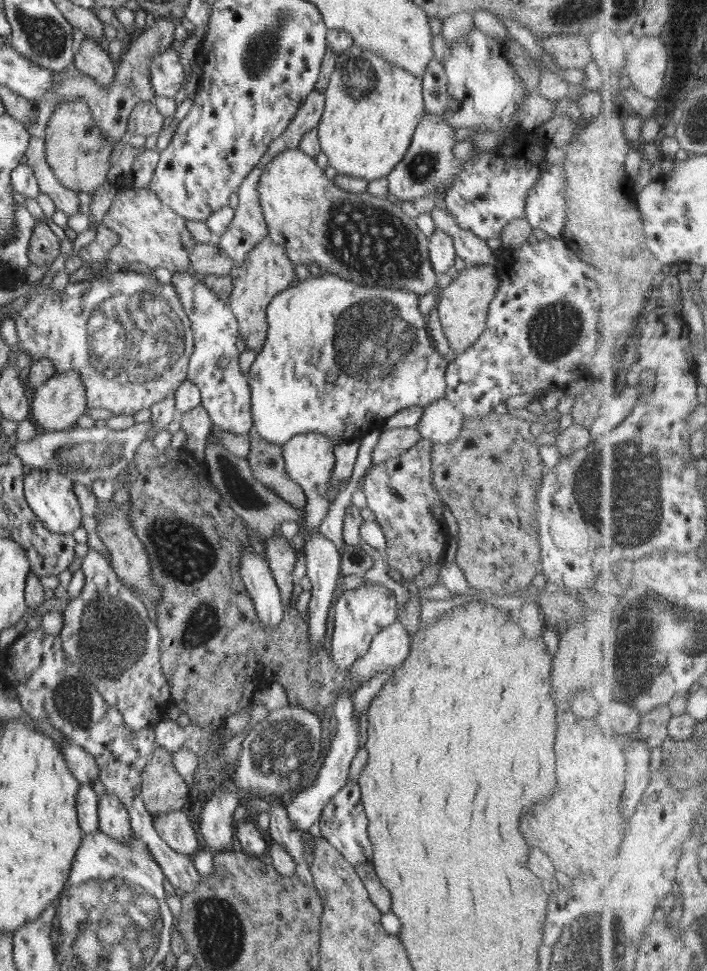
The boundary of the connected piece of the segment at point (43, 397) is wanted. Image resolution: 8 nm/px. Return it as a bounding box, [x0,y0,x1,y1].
[30,370,88,432]

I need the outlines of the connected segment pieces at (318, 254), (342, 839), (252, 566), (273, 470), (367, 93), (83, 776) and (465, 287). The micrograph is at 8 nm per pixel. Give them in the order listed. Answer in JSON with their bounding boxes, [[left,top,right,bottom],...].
[[257,149,436,297],[319,780,373,864],[240,550,284,631],[246,429,307,508],[317,44,424,181],[60,740,100,786],[437,264,499,355]]

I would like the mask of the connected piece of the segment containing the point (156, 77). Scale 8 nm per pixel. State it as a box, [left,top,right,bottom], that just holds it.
[149,46,186,98]

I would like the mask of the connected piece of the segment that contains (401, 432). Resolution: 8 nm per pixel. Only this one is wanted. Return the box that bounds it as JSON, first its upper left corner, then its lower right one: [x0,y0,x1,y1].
[371,427,420,467]

